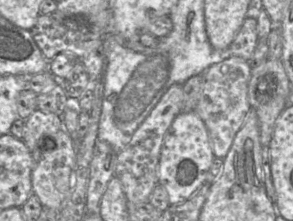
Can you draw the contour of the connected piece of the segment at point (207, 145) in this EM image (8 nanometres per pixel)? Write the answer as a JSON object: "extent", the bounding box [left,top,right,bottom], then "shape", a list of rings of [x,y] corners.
{"extent":[159,111,214,205],"shape":[[[194,111],[179,113],[166,132],[159,160],[159,183],[168,193],[170,205],[189,199],[206,182],[214,159],[211,139],[204,121]]]}

